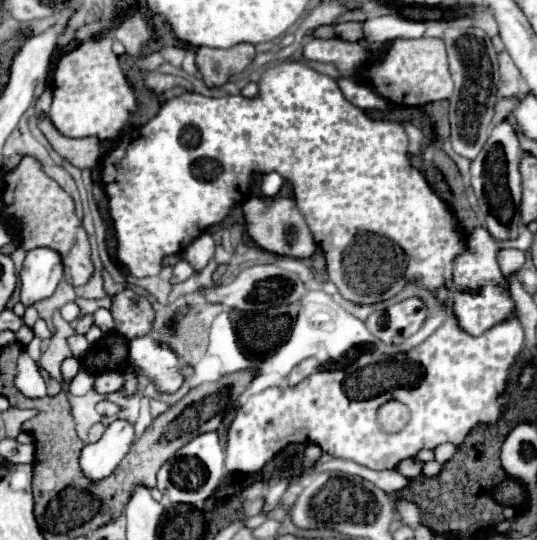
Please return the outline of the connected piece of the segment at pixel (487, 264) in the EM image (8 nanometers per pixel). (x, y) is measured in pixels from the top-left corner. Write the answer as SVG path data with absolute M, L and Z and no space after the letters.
M475 228L465 236L465 248L453 260L453 282L461 282L457 290L491 284L509 292L509 282L497 262L497 244L485 228Z

